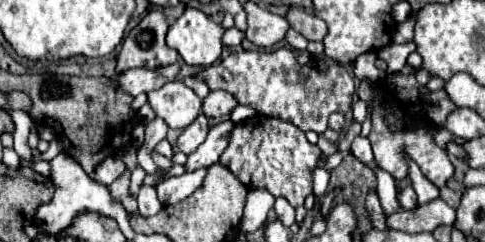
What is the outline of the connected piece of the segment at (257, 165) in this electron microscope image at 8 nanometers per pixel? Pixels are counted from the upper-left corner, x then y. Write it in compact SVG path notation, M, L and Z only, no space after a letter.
M255 115L233 127L229 145L223 151L219 165L227 167L249 191L267 189L273 197L285 197L293 207L299 207L311 193L313 171L321 161L321 149L311 145L305 133L293 123L283 121L281 117Z

